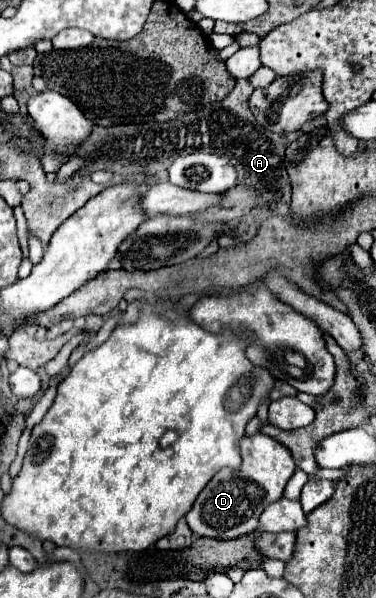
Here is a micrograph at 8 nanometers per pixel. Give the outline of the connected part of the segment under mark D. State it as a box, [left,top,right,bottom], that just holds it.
[187,433,295,539]

